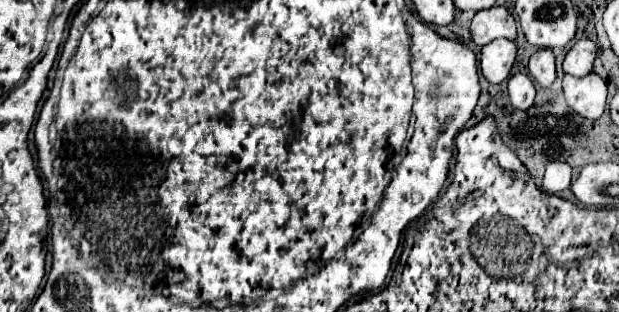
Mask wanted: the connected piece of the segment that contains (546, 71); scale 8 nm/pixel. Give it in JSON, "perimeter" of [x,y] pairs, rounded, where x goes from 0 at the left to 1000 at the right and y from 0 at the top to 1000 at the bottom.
{"perimeter":[[[879,154],[879,160],[869,160],[856,179],[856,205],[853,205],[853,224],[856,237],[863,244],[863,256],[872,269],[872,276],[892,276],[892,263],[898,256],[898,218],[895,218],[895,173],[892,160]]]}

